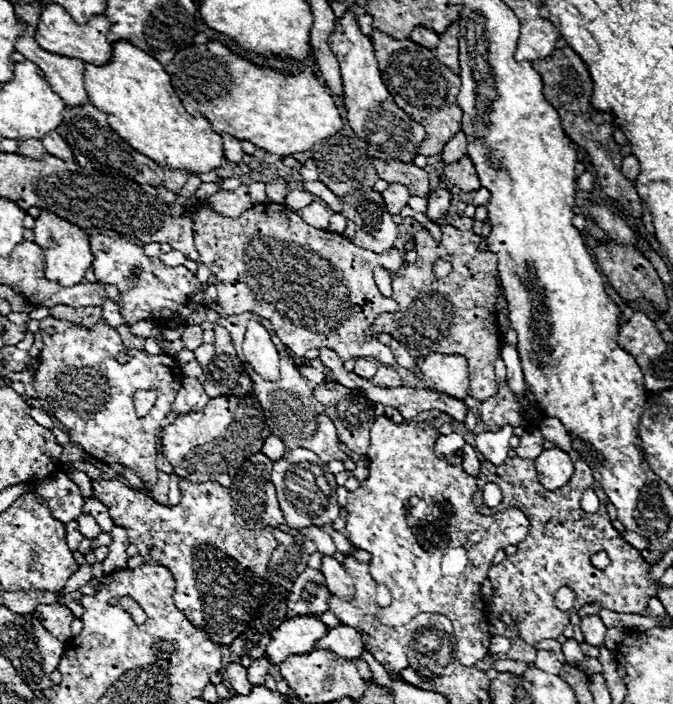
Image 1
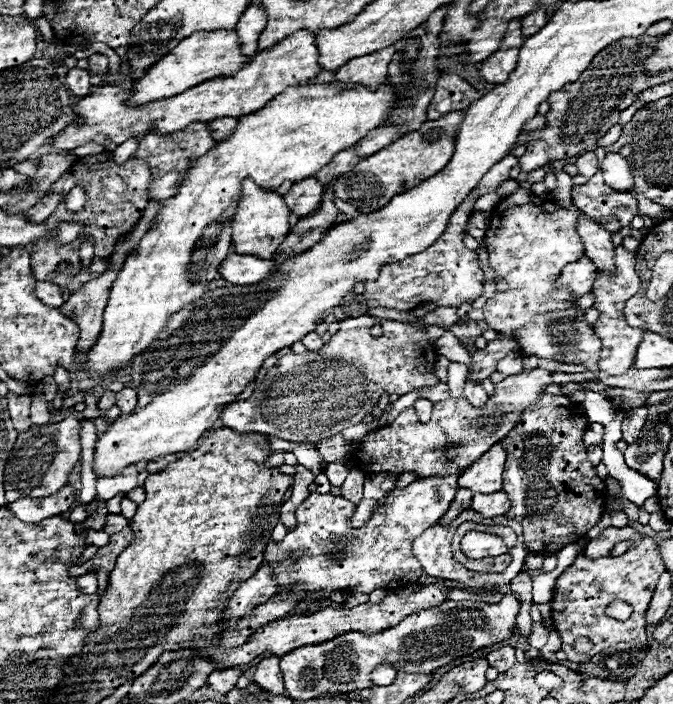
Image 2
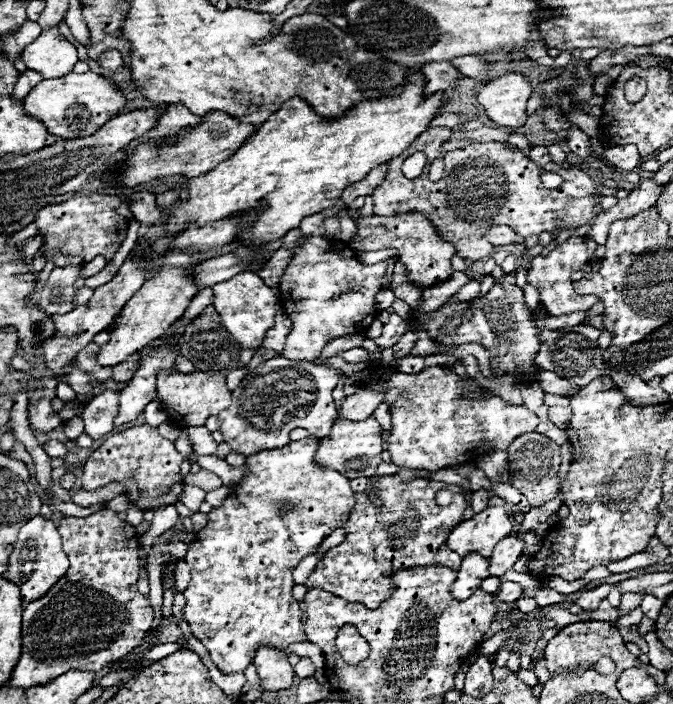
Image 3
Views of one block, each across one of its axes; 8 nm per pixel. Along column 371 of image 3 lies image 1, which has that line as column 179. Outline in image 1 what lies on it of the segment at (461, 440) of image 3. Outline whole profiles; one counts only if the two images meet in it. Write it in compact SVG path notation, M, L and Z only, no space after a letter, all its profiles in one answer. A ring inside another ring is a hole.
M48 316L40 320L40 336L44 348L40 352L42 362L32 380L34 398L50 404L54 416L70 430L70 436L84 452L104 464L122 464L134 470L142 482L154 484L158 480L154 464L158 454L156 434L182 384L180 364L166 354L158 356L138 348L124 348L118 332L102 318L94 328L84 328ZM120 354L126 358L120 360ZM144 388L154 388L158 400L144 418L136 418L132 394Z

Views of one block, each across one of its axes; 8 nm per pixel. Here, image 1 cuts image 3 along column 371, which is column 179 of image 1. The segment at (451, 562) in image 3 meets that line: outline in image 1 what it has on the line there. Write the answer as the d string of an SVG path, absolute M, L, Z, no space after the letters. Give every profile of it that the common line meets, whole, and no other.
M118 476L112 482L106 482L102 478L92 482L94 496L110 510L110 516L116 526L122 526L128 532L130 544L134 544L140 552L140 556L148 564L162 564L170 570L174 576L178 588L174 590L174 602L176 606L186 612L186 618L196 626L202 628L208 636L224 636L218 638L218 644L232 644L234 638L238 638L244 628L250 624L254 612L260 606L262 600L262 582L264 574L268 570L270 554L276 548L274 528L262 528L262 530L246 530L238 526L236 521L236 500L230 496L230 490L214 484L214 482L188 482L188 488L192 488L192 494L182 494L182 500L178 506L162 506L154 502L150 496L130 488L122 476Z

